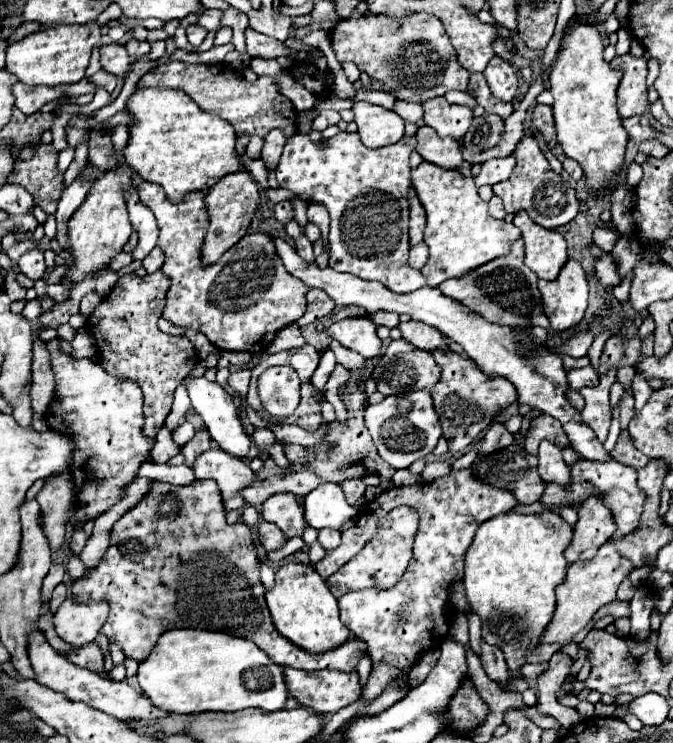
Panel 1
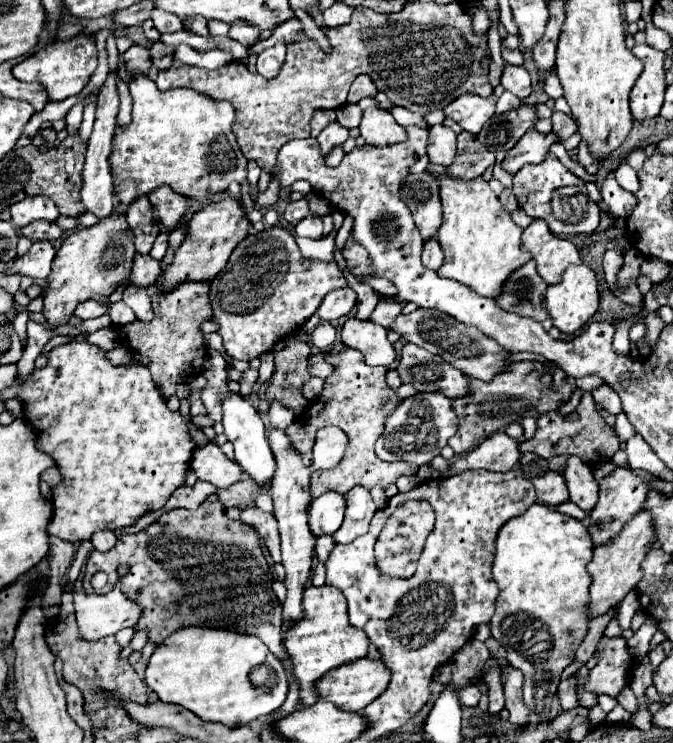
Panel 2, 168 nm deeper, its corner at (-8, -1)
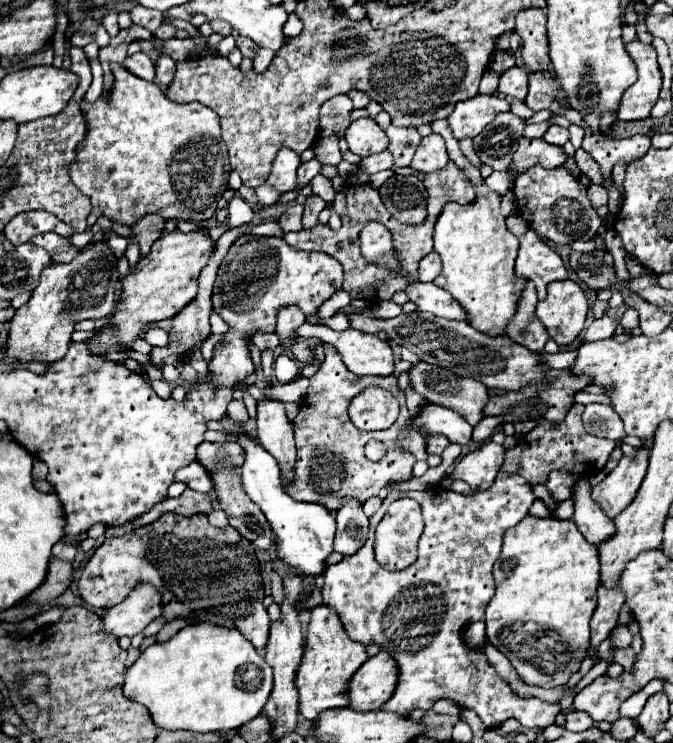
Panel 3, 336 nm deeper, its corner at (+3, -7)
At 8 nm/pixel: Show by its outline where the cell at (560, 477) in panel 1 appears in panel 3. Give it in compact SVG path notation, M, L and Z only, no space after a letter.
M582 478L574 490L574 522L590 544L602 544L616 534L614 520L608 518L602 508L590 498L588 478Z

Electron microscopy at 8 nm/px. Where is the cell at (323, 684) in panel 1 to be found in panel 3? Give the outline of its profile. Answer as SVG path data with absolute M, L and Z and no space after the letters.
M378 652L368 658L354 674L348 690L350 708L354 710L378 710L388 702L396 690L400 668L388 652Z

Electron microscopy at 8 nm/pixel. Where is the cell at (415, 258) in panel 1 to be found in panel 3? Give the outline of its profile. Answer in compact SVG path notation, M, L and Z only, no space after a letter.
M436 252L428 254L428 256L420 262L420 268L418 268L420 282L434 282L434 278L440 274L440 270L442 270L440 256L438 256Z

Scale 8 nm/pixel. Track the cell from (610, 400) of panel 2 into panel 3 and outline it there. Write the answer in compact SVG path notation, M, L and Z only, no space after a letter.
M588 404L582 414L582 422L586 432L592 436L610 438L610 440L622 440L626 436L624 424L612 406Z

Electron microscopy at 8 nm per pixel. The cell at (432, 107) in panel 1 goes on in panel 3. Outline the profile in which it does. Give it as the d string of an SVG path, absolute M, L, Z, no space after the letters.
M476 94L474 98L456 104L454 112L448 116L448 124L458 140L474 138L484 130L500 112L508 112L510 104L496 94Z

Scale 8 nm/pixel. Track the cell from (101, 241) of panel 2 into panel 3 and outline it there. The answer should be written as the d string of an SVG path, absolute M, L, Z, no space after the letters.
M96 242L84 248L70 264L52 264L44 270L44 278L40 278L40 286L32 292L30 300L18 308L10 320L6 346L8 362L52 364L64 358L76 322L110 316L118 300L118 280L116 256L112 254L108 242Z

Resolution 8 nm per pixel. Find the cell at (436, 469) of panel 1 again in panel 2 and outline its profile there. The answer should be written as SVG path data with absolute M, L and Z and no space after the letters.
M505 432L491 434L487 440L483 440L473 452L465 456L465 460L457 460L449 466L447 474L457 474L463 470L483 468L493 472L505 472L511 470L513 464L519 460L519 442Z

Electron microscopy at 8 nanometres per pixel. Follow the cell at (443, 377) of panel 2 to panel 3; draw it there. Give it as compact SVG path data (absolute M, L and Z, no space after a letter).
M418 362L410 368L410 384L418 394L428 398L432 404L440 404L440 406L446 406L446 408L452 408L454 412L458 412L462 418L466 418L466 422L470 426L476 426L484 418L484 406L488 404L490 392L482 382L478 382L474 378L462 378L440 366Z

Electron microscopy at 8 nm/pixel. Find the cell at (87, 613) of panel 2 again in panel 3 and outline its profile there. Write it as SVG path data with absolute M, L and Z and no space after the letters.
M140 584L118 606L102 616L104 630L114 636L136 636L162 614L162 596L154 584Z

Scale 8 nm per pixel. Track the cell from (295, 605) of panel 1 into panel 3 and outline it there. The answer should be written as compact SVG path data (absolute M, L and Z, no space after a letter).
M324 604L316 606L310 612L310 618L308 642L304 646L304 658L296 676L296 688L300 692L300 714L314 722L318 720L320 712L330 708L346 708L350 704L346 698L348 682L352 680L352 674L366 662L368 654L360 642L348 638L340 618L336 618Z

